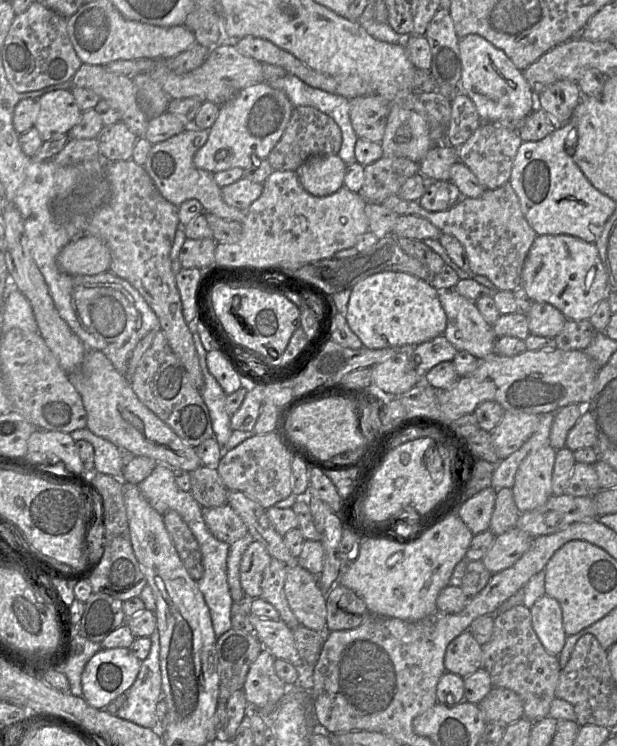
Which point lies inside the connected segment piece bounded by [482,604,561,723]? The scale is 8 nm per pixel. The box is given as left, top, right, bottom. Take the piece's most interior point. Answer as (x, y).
(515, 659)

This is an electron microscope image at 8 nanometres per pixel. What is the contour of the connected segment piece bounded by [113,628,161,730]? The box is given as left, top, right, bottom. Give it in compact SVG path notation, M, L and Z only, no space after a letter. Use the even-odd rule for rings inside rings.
M157 628L150 636L151 649L141 661L141 667L132 686L114 701L117 716L145 728L158 729L156 706L161 699L160 639Z

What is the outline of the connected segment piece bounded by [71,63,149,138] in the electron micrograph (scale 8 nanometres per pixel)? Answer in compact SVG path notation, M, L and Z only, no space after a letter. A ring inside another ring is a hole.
M82 63L72 77L71 84L94 91L118 111L121 121L138 138L144 137L149 119L139 106L132 77L111 72L102 65Z

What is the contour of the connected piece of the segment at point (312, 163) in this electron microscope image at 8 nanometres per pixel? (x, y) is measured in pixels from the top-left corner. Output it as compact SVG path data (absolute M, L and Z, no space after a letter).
M316 155L296 169L303 188L317 197L331 195L344 186L347 165L336 155Z

